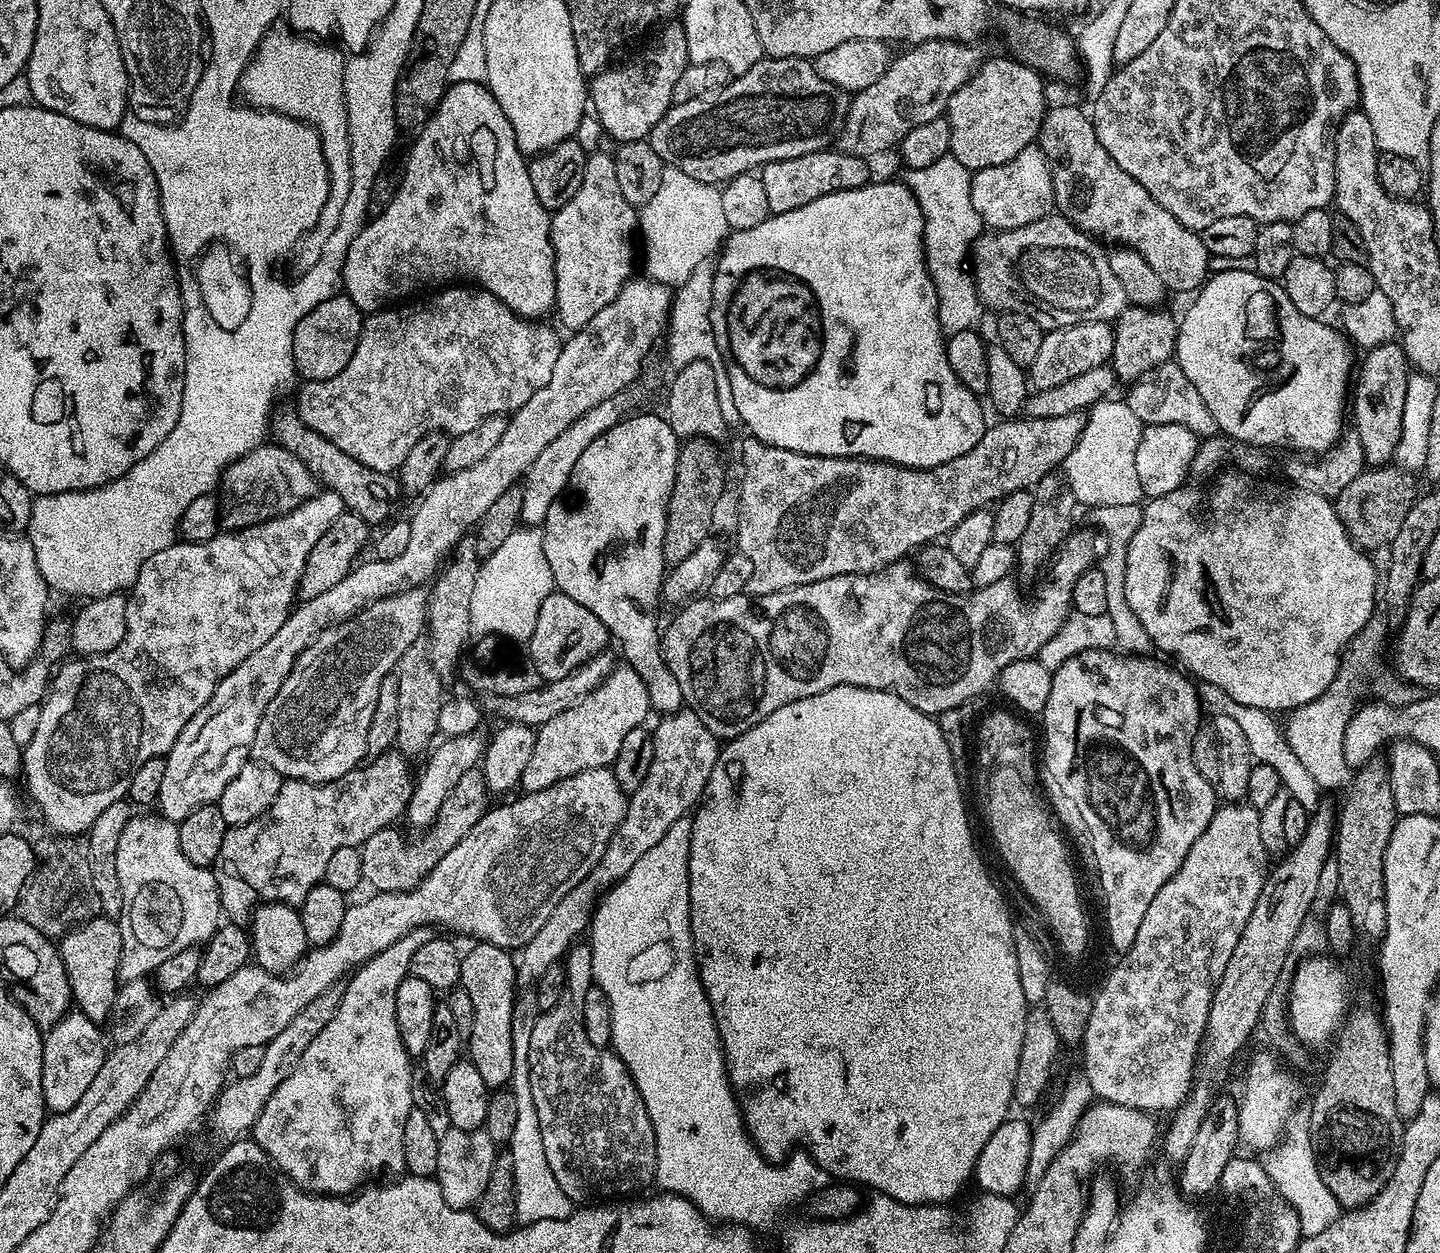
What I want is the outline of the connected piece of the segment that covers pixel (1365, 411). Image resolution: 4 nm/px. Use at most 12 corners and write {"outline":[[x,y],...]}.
{"outline":[[1399,343],[1363,353],[1350,420],[1364,463],[1393,463],[1410,365]]}

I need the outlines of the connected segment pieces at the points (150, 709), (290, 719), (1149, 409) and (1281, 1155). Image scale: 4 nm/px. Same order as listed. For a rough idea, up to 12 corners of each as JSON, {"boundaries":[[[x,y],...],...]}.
{"boundaries":[[[346,509],[142,562],[114,650],[55,669],[22,779],[87,833],[297,603]],[[405,588],[321,632],[251,759],[325,784],[368,756],[382,678],[426,628]],[[1175,362],[1135,381],[1126,403],[1145,426],[1217,435],[1214,414]],[[1307,1119],[1289,1123],[1263,1165],[1298,1214],[1301,1237],[1342,1209],[1316,1165]]]}

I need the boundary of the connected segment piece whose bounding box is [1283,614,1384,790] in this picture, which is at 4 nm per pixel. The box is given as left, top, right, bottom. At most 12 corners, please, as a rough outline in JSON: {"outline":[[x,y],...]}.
{"outline":[[1373,614],[1330,686],[1287,713],[1289,753],[1320,788],[1347,789],[1342,742],[1375,678],[1384,620]]}

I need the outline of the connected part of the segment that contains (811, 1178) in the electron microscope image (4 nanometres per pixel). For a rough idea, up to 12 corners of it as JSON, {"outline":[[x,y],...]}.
{"outline":[[678,818],[592,913],[658,1184],[749,1229],[829,1187],[756,1149],[690,930]]}

